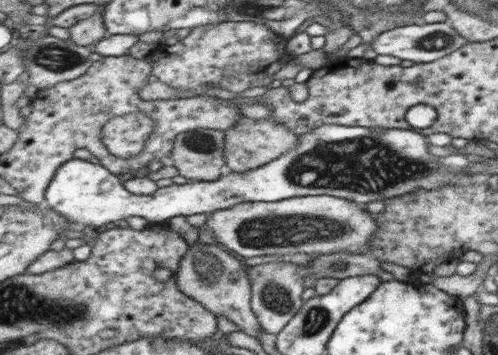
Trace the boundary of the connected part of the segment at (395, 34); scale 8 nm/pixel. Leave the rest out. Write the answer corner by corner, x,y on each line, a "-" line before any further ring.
448,21
442,23
425,23
423,25
406,25
396,27
389,31
380,33
370,43
360,43
351,48
347,53
348,58
363,58
364,50
372,48
376,55
392,55
398,59
408,59
414,64
427,64
431,61
439,60
449,53
455,52
456,49
462,48
467,44
467,39
456,33
454,27

